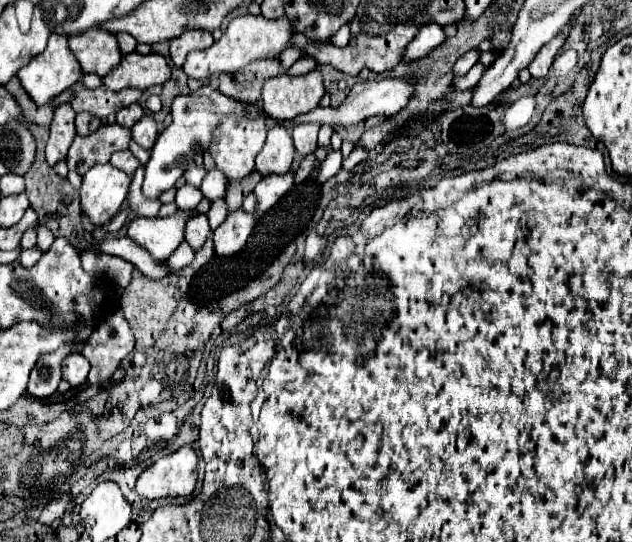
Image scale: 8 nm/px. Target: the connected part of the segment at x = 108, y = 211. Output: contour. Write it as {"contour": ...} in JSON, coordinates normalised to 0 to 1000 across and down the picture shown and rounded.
{"contour":[[[174,301],[149,304],[127,345],[127,386],[149,415],[168,415],[199,367],[209,323],[180,312]]]}

